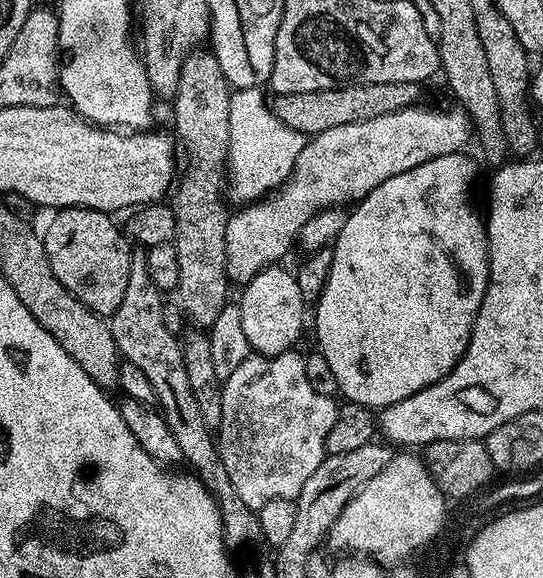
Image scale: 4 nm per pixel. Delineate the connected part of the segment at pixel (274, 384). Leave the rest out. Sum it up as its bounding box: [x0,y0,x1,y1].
[217,349,339,511]

